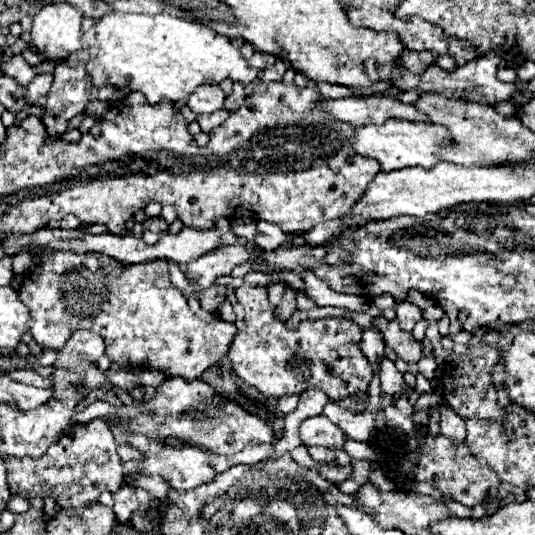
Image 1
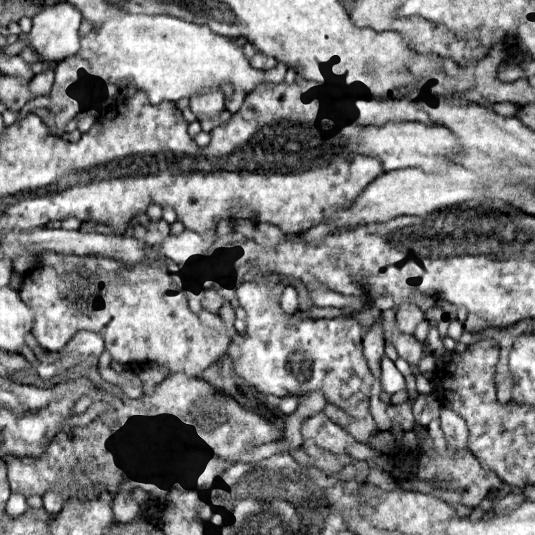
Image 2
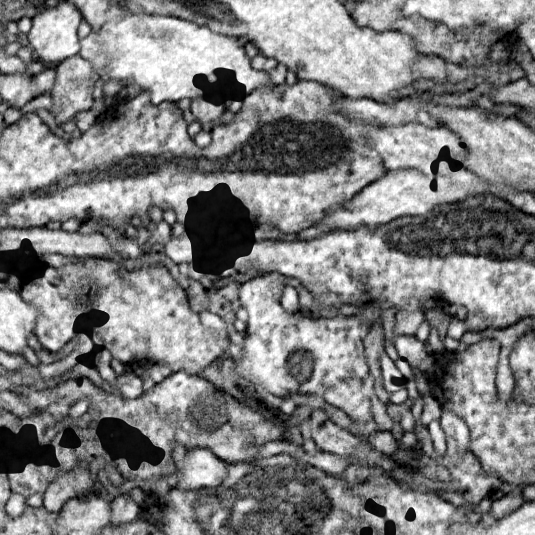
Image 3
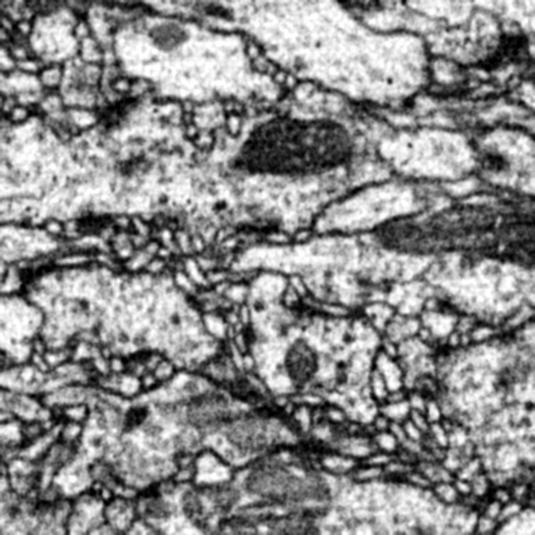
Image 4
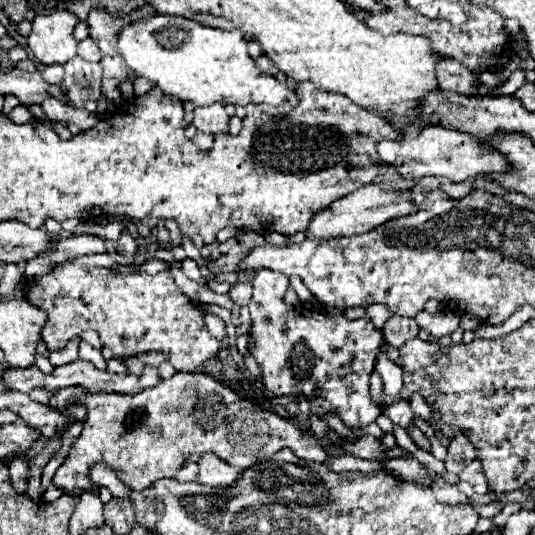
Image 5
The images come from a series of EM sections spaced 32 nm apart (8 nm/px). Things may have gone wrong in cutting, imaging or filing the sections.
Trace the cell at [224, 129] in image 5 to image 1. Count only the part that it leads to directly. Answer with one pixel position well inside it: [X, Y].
[210, 99]

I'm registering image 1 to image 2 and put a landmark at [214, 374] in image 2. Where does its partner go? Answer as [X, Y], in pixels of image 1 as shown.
[214, 374]

